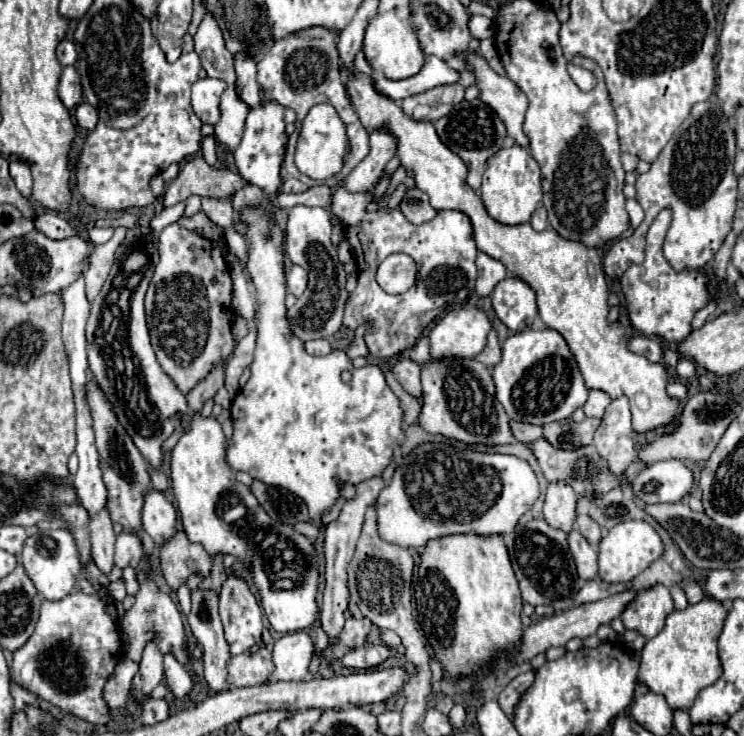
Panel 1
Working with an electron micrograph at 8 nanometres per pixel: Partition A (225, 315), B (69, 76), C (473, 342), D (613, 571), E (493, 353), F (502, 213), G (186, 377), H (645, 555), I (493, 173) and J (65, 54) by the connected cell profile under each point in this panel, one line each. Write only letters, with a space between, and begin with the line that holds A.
A G
B
C
D H
E
F I
J

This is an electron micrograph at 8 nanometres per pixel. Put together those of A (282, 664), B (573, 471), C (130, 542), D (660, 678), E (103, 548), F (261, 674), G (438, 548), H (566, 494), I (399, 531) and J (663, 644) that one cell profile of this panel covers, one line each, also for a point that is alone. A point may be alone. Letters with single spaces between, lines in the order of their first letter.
A
B
C
D J
E
F
G
H
I

